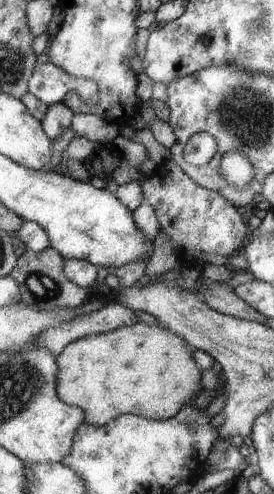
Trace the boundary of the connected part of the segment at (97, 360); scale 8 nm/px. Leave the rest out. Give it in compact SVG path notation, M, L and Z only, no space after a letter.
M143 322L123 326L119 329L79 338L68 344L55 358L58 366L58 396L75 407L80 407L86 418L84 422L94 425L107 425L120 414L140 414L147 419L163 421L177 415L188 401L198 396L202 370L194 359L194 354L183 344L183 338L170 329L150 326Z

